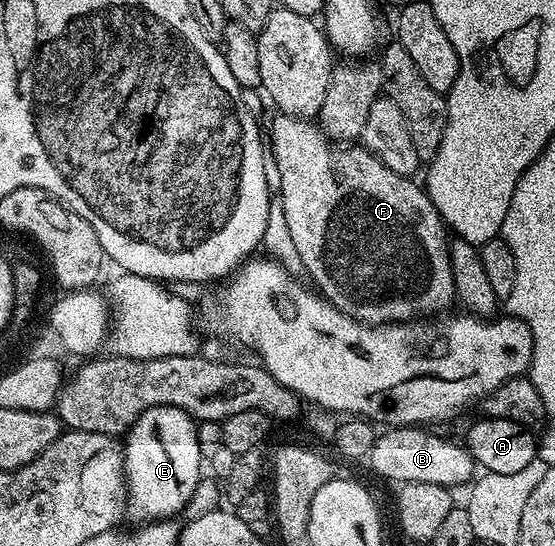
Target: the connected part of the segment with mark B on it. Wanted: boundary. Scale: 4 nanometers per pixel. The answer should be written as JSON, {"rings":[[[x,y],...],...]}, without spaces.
{"rings":[[[391,426],[380,431],[373,442],[369,463],[377,475],[395,480],[396,485],[433,482],[452,490],[458,489],[458,484],[470,485],[477,472],[475,460],[462,443],[454,444],[423,426]]]}

